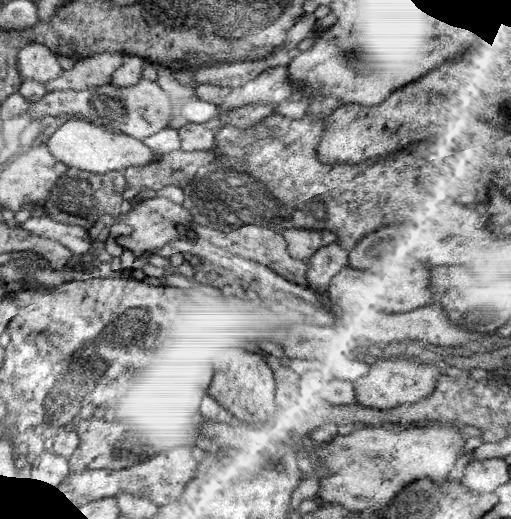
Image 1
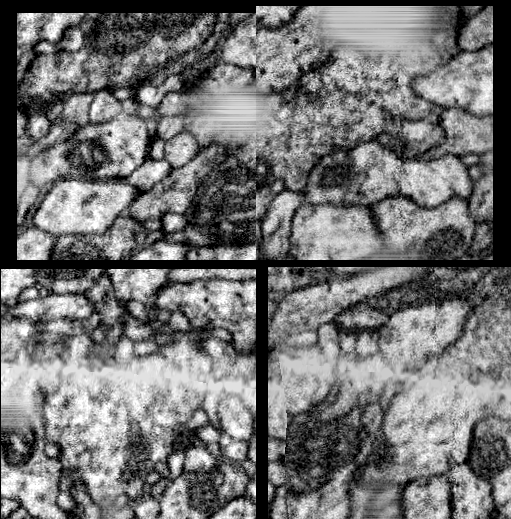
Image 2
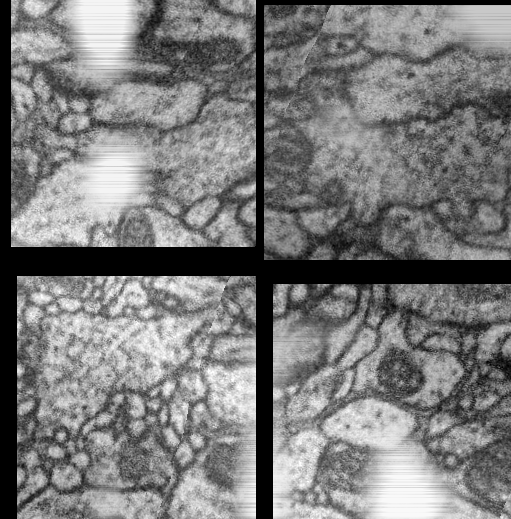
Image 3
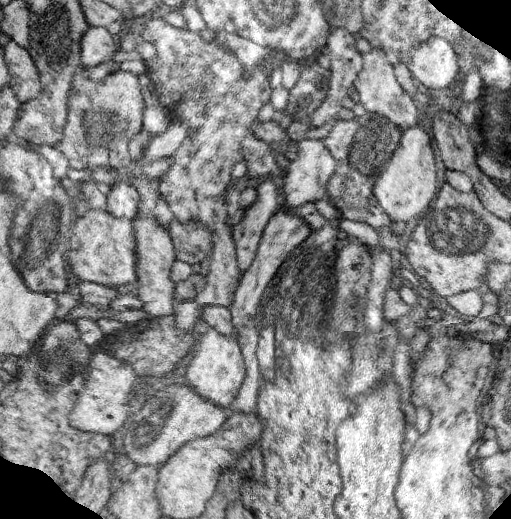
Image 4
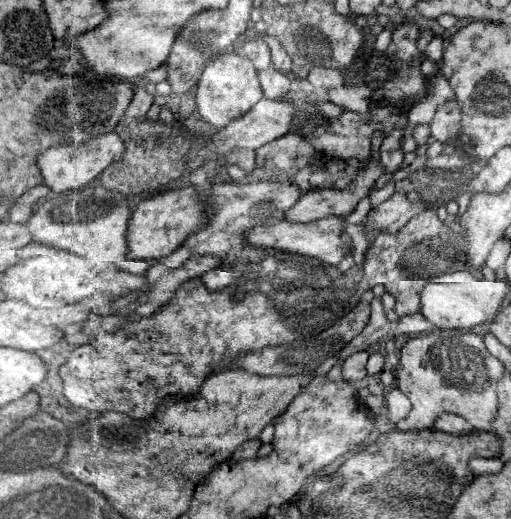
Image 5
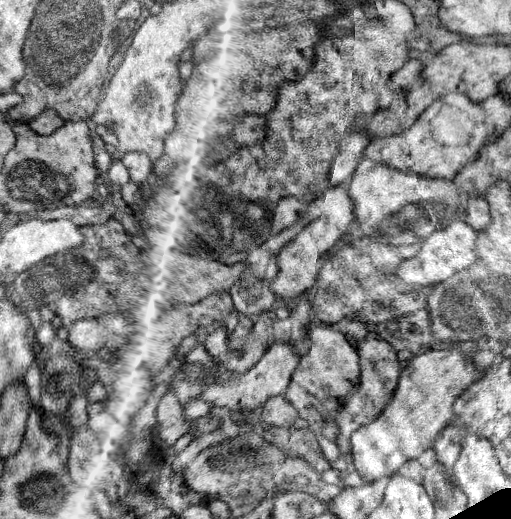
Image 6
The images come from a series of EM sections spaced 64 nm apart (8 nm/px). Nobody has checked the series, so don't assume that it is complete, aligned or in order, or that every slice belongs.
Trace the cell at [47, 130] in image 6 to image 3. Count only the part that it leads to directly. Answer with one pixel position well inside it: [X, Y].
[417, 329]

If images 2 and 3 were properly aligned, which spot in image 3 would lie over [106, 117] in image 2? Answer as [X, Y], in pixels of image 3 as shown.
[434, 352]

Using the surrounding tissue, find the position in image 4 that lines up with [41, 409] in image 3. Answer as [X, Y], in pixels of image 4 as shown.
[179, 29]

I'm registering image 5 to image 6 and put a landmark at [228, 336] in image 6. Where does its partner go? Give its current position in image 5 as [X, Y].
[309, 172]

